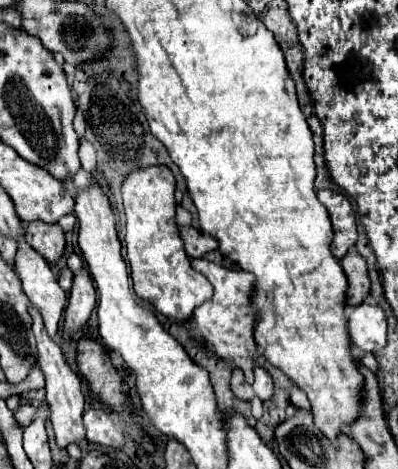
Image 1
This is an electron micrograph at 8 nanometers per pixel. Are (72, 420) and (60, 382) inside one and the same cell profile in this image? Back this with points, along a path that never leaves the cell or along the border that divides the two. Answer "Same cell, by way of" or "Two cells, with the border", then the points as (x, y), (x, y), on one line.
Same cell, by way of (64, 402)

